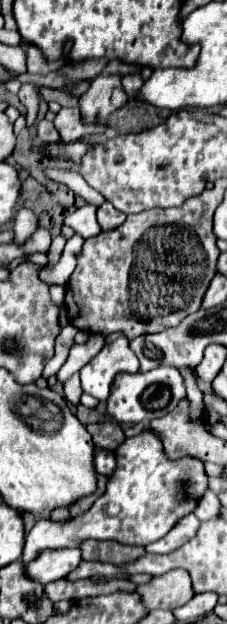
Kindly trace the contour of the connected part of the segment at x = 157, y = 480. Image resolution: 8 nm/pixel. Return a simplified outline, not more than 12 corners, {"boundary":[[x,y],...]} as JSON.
{"boundary":[[150,430],[114,452],[92,508],[42,518],[22,562],[82,542],[152,544],[196,508],[208,476]]}

